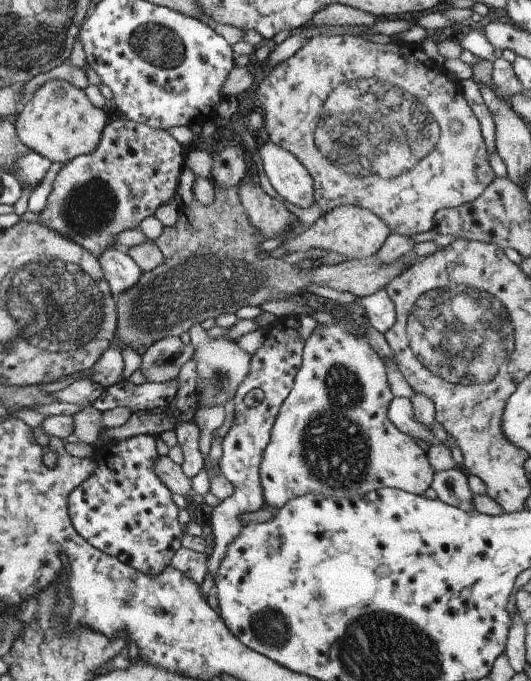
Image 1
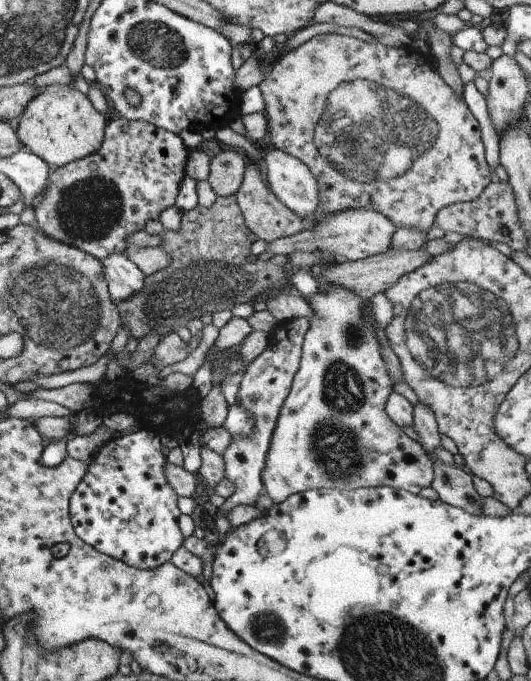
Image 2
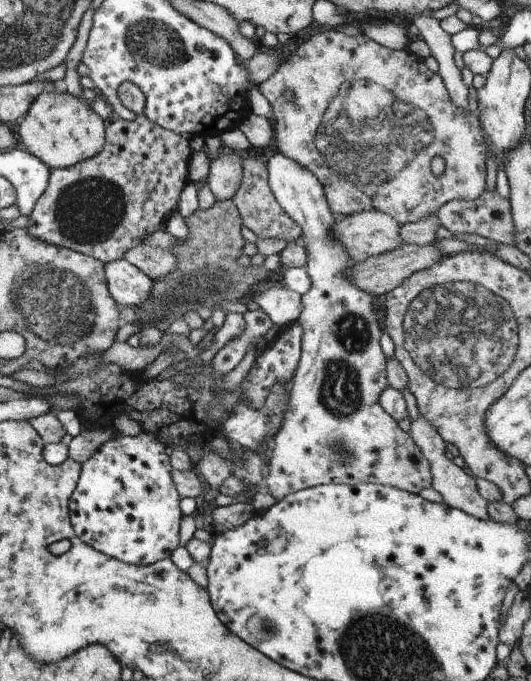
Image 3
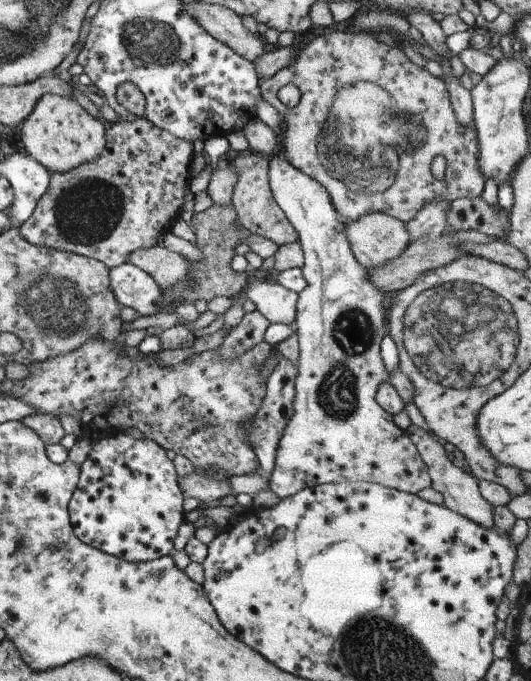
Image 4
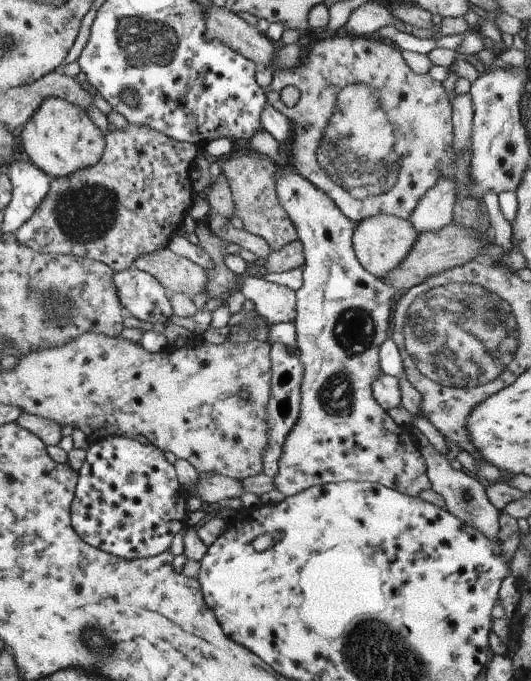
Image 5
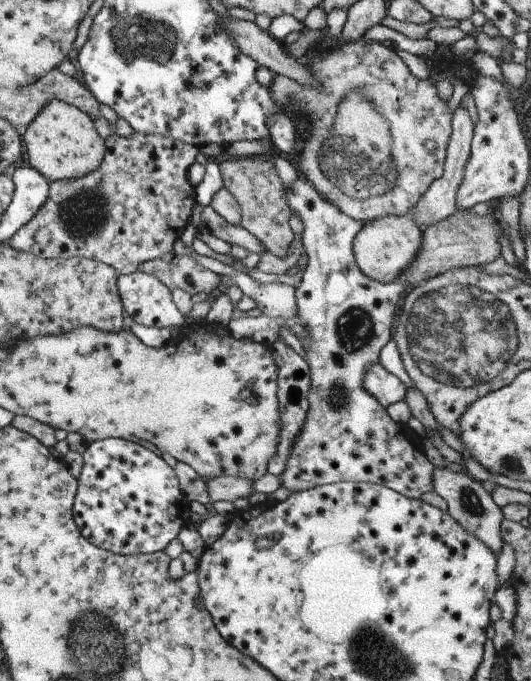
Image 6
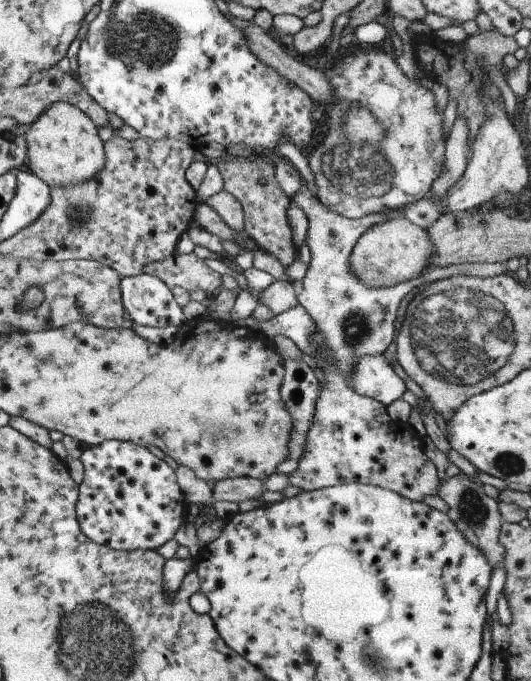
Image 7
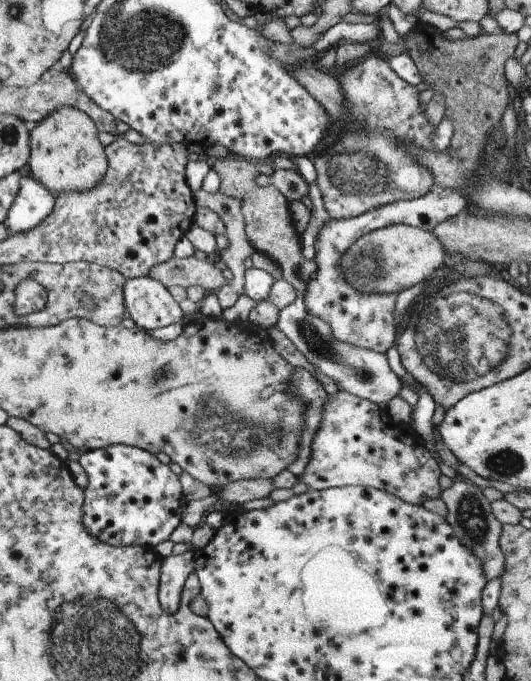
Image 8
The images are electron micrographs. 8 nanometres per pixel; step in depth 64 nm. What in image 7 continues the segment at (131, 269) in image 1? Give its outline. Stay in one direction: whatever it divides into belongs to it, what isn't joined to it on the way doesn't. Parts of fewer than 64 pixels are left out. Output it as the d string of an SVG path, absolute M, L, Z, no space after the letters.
M141 272L120 277L122 307L130 320L146 327L180 327L186 322L170 288L156 276Z

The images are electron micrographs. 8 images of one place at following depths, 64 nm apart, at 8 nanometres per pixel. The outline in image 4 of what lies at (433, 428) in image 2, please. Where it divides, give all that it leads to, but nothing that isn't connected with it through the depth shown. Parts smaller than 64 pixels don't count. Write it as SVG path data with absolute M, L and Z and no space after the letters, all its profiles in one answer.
M413 401L405 404L403 409L407 413L407 417L411 423L405 432L408 434L409 440L415 445L421 460L427 467L430 487L441 494L442 505L445 506L447 510L451 510L451 512L455 512L455 514L461 514L463 518L473 520L473 522L484 526L485 529L493 527L492 506L479 494L476 478L466 469L453 466L451 461L447 459L442 447L443 442L435 437L429 428L427 428L423 416L421 416L417 407L413 404Z

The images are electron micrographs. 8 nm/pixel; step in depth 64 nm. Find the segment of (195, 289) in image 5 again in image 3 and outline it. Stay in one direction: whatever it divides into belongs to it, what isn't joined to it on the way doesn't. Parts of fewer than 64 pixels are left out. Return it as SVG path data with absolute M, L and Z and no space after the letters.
M141 244L126 250L122 258L151 280L170 273L176 265L176 258L168 250Z

